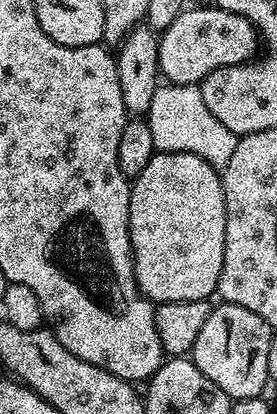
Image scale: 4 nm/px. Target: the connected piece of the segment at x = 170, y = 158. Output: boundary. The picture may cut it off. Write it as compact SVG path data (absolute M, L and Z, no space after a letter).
M156 152L155 156L141 170L141 174L134 177L129 198L129 238L131 239L131 254L135 262L135 284L139 291L155 304L165 302L193 302L205 300L216 295L219 279L221 278L221 262L225 258L225 226L227 225L227 211L225 210L225 194L223 193L222 175L205 158L197 158L197 154L184 152Z

